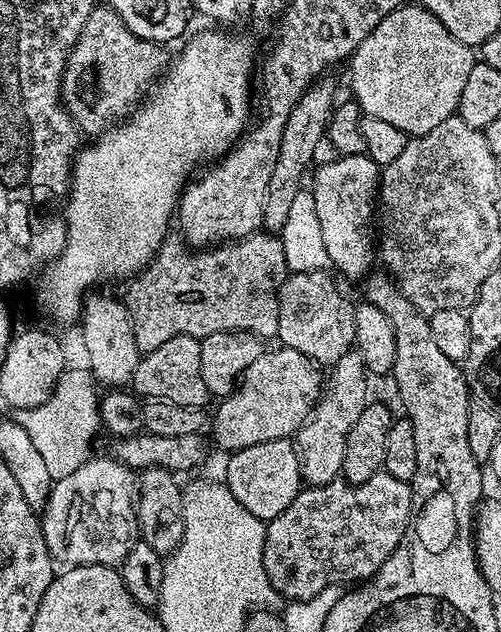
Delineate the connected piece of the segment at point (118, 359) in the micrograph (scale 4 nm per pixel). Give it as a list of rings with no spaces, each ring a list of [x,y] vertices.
[[[101,291],[90,292],[84,298],[83,312],[79,317],[81,333],[85,336],[85,357],[89,360],[87,368],[93,374],[94,382],[105,384],[105,387],[125,387],[132,382],[133,372],[143,354],[135,347],[129,312],[124,304],[118,298],[116,301],[97,292]]]

